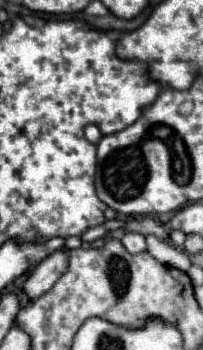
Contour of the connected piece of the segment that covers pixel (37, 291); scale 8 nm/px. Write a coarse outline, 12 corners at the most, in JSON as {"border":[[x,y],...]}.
{"border":[[66,252],[42,260],[24,292],[30,300],[48,292],[66,270]]}

